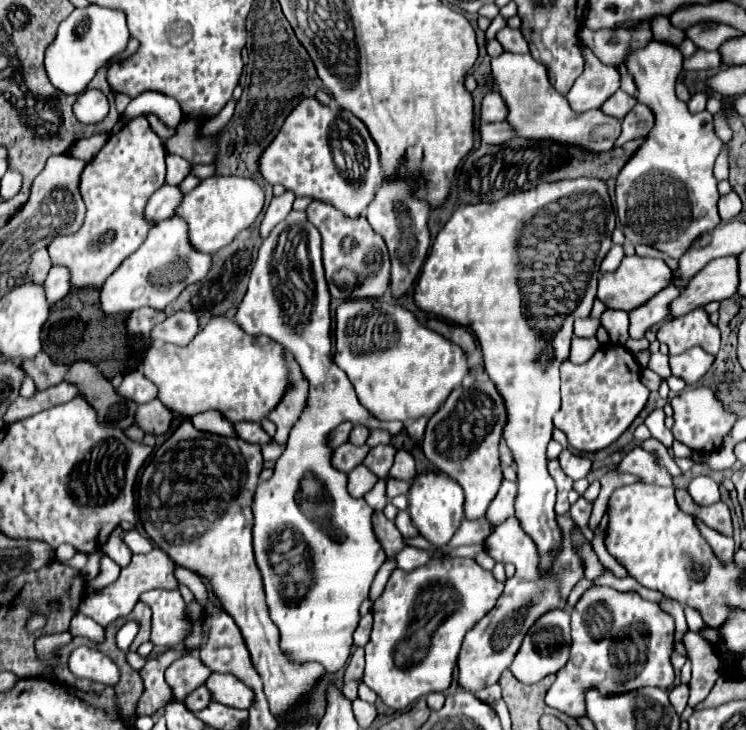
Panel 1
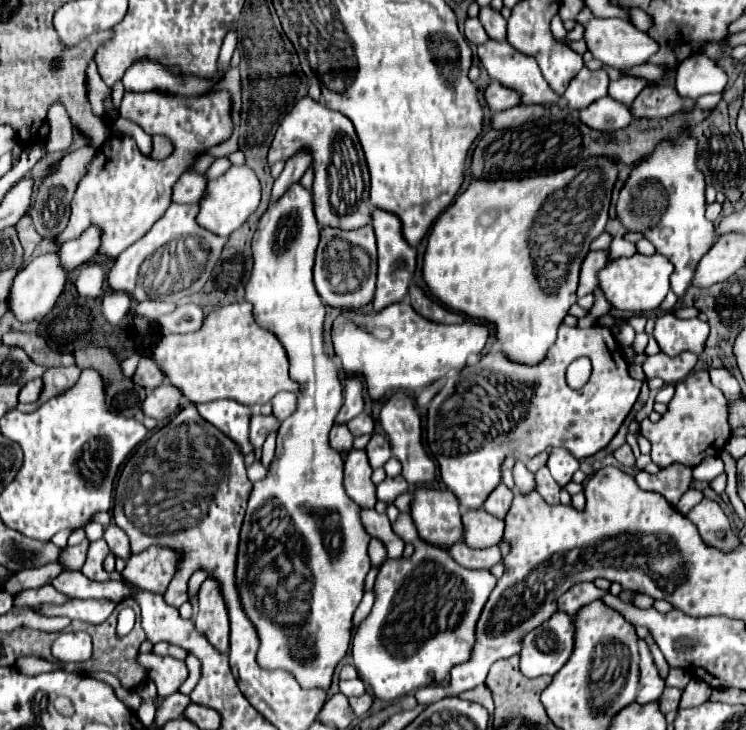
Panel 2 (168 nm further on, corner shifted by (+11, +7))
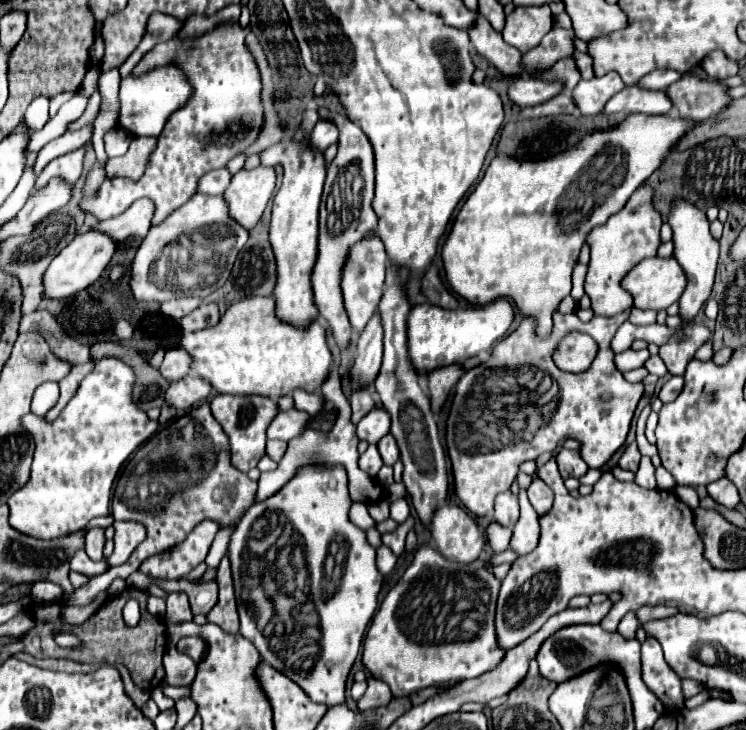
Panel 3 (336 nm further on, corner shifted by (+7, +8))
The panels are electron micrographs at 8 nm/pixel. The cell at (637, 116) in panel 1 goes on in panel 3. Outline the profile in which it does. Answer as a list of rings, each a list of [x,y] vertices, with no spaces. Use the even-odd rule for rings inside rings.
[[[694,76],[680,78],[676,84],[670,84],[664,94],[672,100],[674,108],[686,122],[706,120],[730,104],[726,86],[702,82]]]

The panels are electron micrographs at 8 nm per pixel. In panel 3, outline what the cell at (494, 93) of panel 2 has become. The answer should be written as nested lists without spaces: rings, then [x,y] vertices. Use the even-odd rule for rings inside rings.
[[[520,76],[516,80],[512,80],[510,88],[508,88],[508,98],[512,104],[524,108],[524,106],[536,106],[542,104],[546,100],[550,100],[552,96],[556,96],[558,92],[562,92],[562,86],[558,82],[542,82],[542,80],[534,80],[530,76]]]

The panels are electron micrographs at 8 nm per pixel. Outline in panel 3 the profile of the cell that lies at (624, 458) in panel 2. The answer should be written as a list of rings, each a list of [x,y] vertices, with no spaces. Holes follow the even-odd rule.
[[[632,442],[632,444],[628,444],[626,450],[622,452],[618,466],[624,468],[624,470],[636,472],[636,470],[638,470],[638,462],[640,462],[640,452],[638,452],[638,448],[636,448],[636,442]]]

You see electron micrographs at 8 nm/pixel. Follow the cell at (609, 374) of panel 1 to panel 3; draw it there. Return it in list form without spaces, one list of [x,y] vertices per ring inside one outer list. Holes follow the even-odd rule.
[[[622,312],[612,318],[596,316],[588,324],[580,322],[576,314],[554,314],[554,330],[552,336],[546,340],[540,340],[534,336],[534,322],[530,318],[522,320],[520,326],[506,336],[498,346],[494,346],[488,362],[478,364],[476,368],[464,372],[460,376],[452,400],[450,400],[450,414],[446,420],[446,448],[452,462],[452,476],[454,476],[454,490],[456,496],[464,502],[464,506],[474,512],[476,516],[486,516],[494,508],[496,494],[510,488],[510,484],[516,480],[518,466],[526,460],[534,460],[542,452],[554,450],[560,440],[576,440],[580,442],[580,454],[584,456],[584,462],[590,468],[602,468],[610,456],[624,444],[626,434],[630,430],[630,422],[634,416],[634,410],[638,406],[638,400],[644,394],[644,384],[630,384],[624,380],[622,372],[614,366],[614,352],[610,350],[610,340],[614,338],[618,326],[628,318],[628,312]],[[568,332],[584,332],[590,334],[600,350],[594,358],[592,366],[586,372],[580,374],[568,374],[560,372],[552,360],[552,352],[556,350],[556,344]],[[538,394],[542,394],[538,398]],[[604,396],[610,396],[608,402],[604,402]]]

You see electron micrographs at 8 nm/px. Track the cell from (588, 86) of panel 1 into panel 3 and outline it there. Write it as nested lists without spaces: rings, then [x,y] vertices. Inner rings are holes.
[[[608,72],[608,76],[596,76],[592,80],[580,80],[578,86],[572,90],[572,100],[576,108],[584,116],[600,114],[604,104],[624,88],[624,82],[616,72]]]

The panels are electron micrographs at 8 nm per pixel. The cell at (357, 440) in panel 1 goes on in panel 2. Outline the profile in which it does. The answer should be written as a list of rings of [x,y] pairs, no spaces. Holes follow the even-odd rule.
[[[360,413],[360,417],[354,417],[352,421],[348,421],[348,429],[354,437],[358,435],[366,435],[366,433],[372,433],[374,431],[374,419],[366,413]]]

